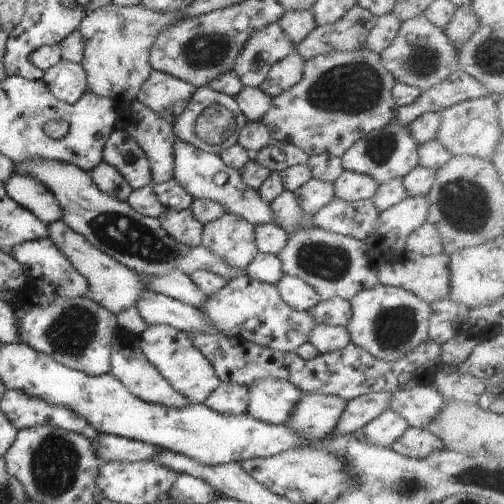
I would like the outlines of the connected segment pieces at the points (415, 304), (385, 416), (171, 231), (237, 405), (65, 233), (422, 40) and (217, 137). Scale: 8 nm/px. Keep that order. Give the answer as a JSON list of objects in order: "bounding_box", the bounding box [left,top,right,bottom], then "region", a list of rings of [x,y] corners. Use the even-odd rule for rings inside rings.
[{"bounding_box":[347,282,432,362],"region":[[[378,282],[374,288],[360,291],[349,301],[352,310],[347,326],[350,342],[382,362],[398,362],[428,339],[432,310],[425,300],[412,292]]]},{"bounding_box":[352,409,409,447],"region":[[[388,409],[380,416],[376,416],[372,422],[368,422],[366,426],[362,426],[360,430],[356,430],[352,436],[372,446],[391,447],[408,427],[409,424],[398,412]]]},{"bounding_box":[157,209,203,247],"region":[[[165,209],[157,218],[162,228],[180,244],[195,247],[201,244],[203,224],[198,222],[190,209],[172,210]]]},{"bounding_box":[204,382,248,416],"region":[[[221,382],[204,404],[223,415],[238,416],[248,410],[248,387],[235,382]]]},{"bounding_box":[47,219,147,315],"region":[[[62,219],[48,224],[47,227],[48,238],[56,244],[56,248],[70,260],[70,264],[88,282],[88,299],[91,298],[94,302],[104,306],[106,310],[110,310],[115,315],[118,312],[122,312],[122,310],[126,310],[126,308],[132,308],[140,300],[140,294],[147,290],[146,284],[142,282],[140,273],[122,266],[120,262],[116,262],[105,252],[100,252],[100,250],[94,248],[86,240],[85,236],[74,232]]]},{"bounding_box":[379,14,459,91],"region":[[[423,14],[401,22],[396,38],[379,55],[384,68],[397,82],[416,87],[421,91],[426,91],[436,84],[440,84],[459,68],[456,50],[448,42],[446,33],[434,26],[432,21]]]},{"bounding_box":[172,87,247,154],"region":[[[198,87],[186,104],[180,118],[172,124],[174,134],[182,142],[212,154],[222,154],[237,143],[239,132],[247,123],[235,98],[208,87]]]}]

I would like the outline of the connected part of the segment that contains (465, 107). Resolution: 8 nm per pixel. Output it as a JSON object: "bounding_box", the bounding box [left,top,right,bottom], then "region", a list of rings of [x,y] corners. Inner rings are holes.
{"bounding_box":[434,97,502,159],"region":[[[493,97],[470,99],[450,106],[440,111],[442,120],[434,140],[438,140],[438,144],[442,144],[453,157],[480,156],[488,159],[488,156],[495,152],[494,148],[502,135],[498,126],[498,113],[497,101]]]}

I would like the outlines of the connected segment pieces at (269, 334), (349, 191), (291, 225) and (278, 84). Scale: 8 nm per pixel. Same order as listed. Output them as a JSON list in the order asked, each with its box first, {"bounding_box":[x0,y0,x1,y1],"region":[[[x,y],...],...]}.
[{"bounding_box":[198,275,317,353],"region":[[[248,275],[227,281],[218,292],[208,295],[206,304],[198,310],[210,320],[212,328],[216,328],[218,333],[240,337],[280,352],[294,353],[299,346],[308,343],[310,332],[317,325],[310,312],[294,310],[284,304],[275,285],[254,280]]]},{"bounding_box":[333,171,379,202],"region":[[[343,171],[333,183],[334,196],[344,202],[371,199],[379,187],[374,178],[352,171]]]},{"bounding_box":[270,191,306,235],"region":[[[284,191],[272,204],[270,210],[272,210],[272,216],[274,216],[274,224],[278,228],[286,231],[286,234],[293,235],[296,231],[299,231],[300,222],[306,218],[305,212],[300,208],[294,194],[290,191]]]},{"bounding_box":[259,51,305,98],"region":[[[295,51],[272,65],[259,89],[270,98],[280,96],[280,93],[292,88],[302,78],[304,63],[305,60]]]}]

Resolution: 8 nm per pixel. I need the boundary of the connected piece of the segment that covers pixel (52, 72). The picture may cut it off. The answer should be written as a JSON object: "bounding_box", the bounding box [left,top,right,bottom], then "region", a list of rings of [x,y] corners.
{"bounding_box":[42,60,89,105],"region":[[[65,60],[45,70],[42,81],[58,100],[71,105],[76,104],[89,88],[84,68]]]}

